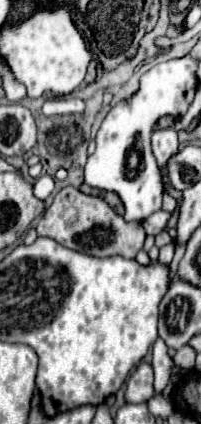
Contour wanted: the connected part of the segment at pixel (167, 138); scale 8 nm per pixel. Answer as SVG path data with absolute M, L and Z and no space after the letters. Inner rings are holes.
M173 128L155 130L151 136L151 148L153 148L153 156L155 156L159 170L161 170L161 182L169 182L167 162L169 162L169 158L173 158L179 152L177 132Z

